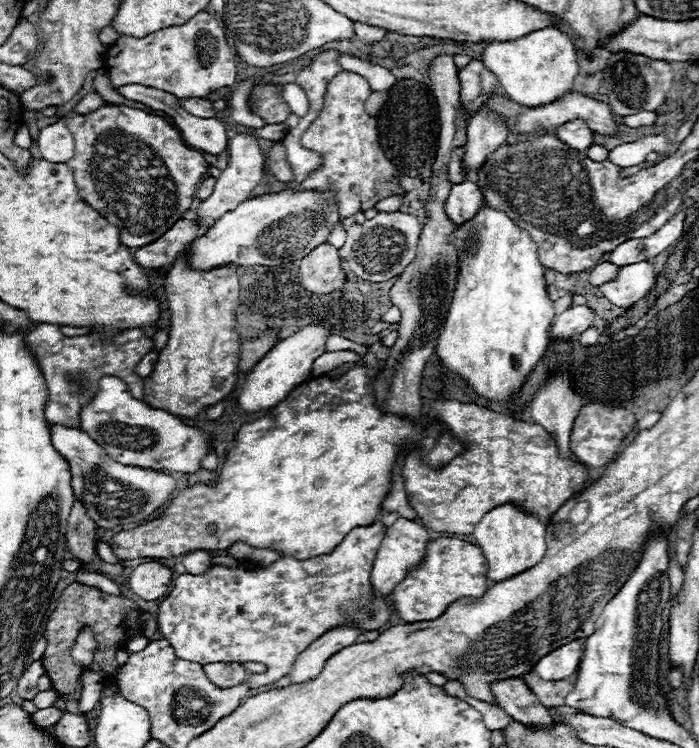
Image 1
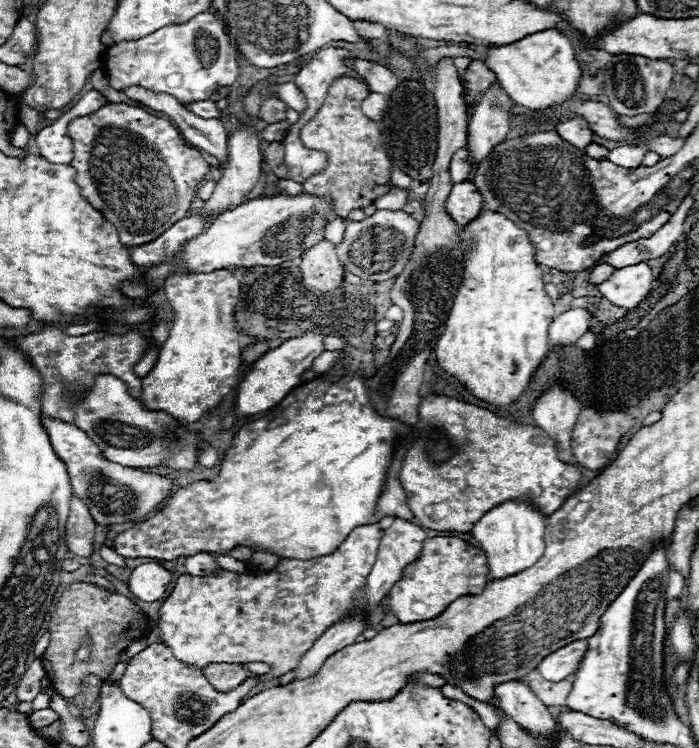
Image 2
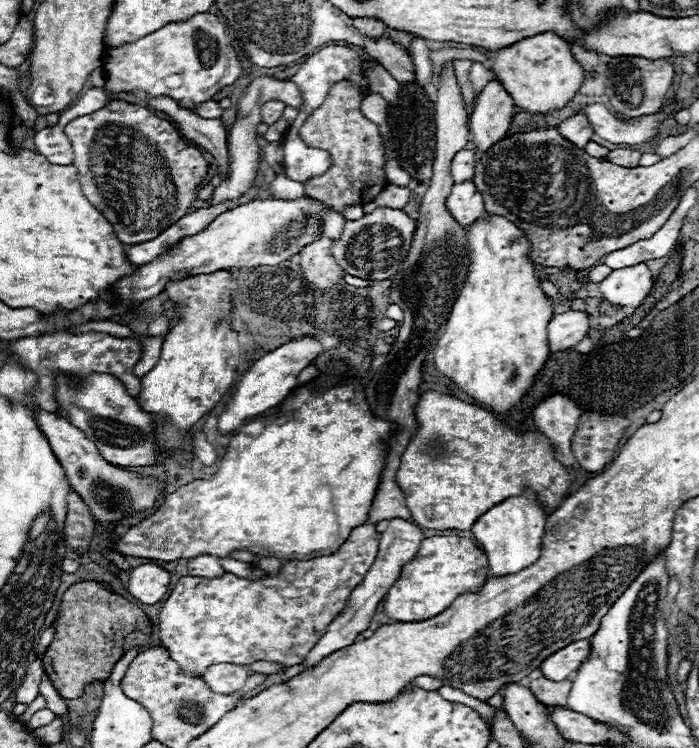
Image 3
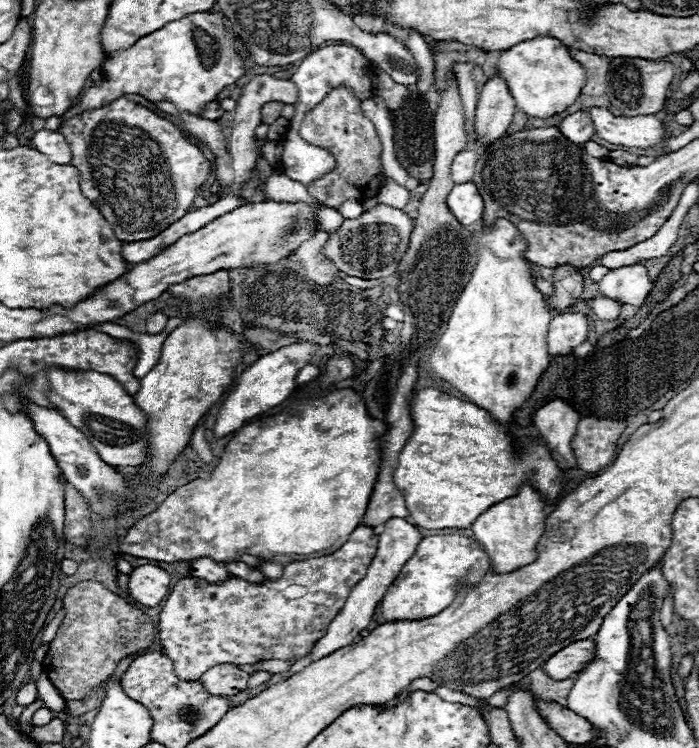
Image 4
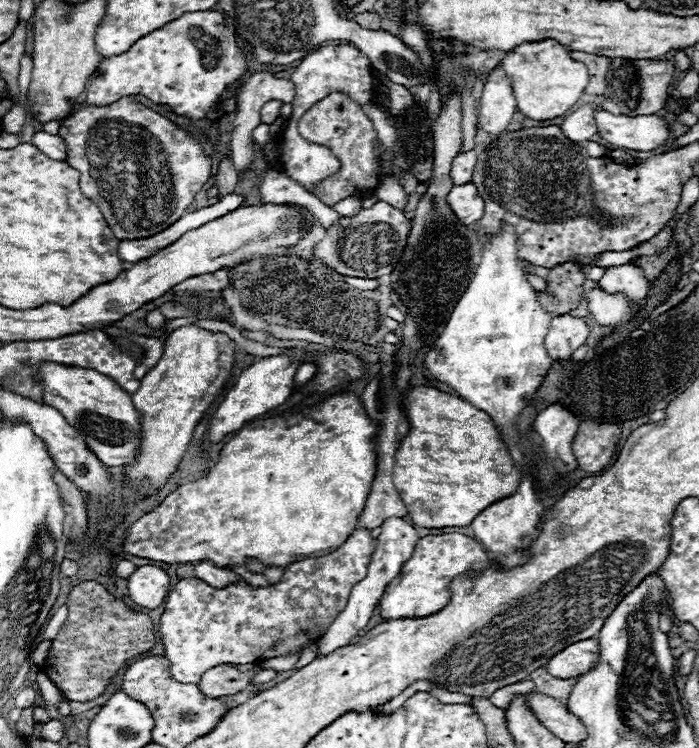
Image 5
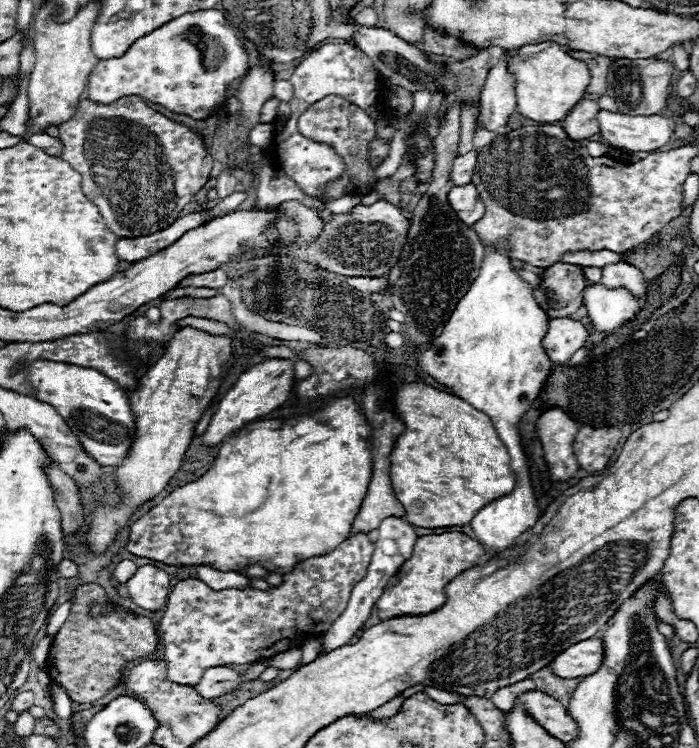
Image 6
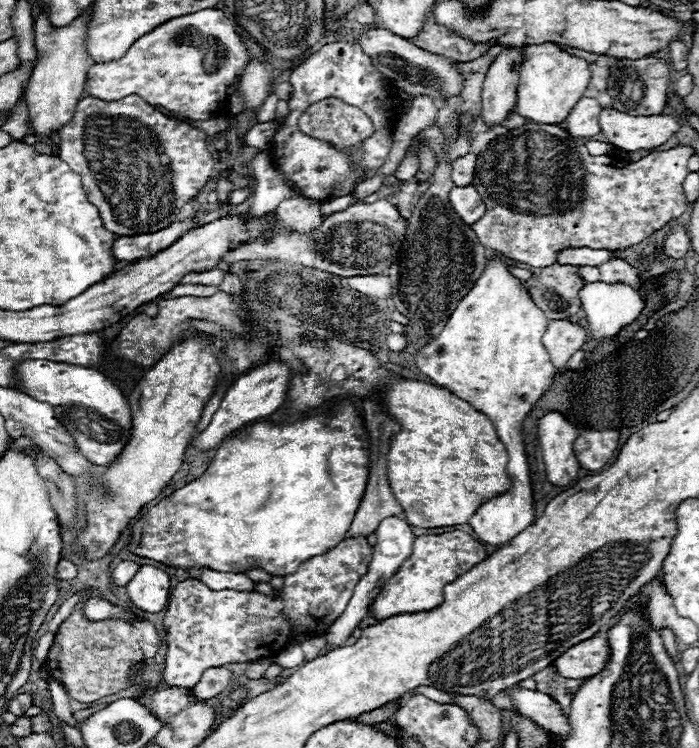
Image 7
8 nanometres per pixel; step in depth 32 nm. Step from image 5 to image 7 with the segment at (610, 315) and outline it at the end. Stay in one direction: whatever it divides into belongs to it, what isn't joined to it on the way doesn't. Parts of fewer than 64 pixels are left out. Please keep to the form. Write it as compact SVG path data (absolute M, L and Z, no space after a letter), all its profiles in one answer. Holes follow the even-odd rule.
M602 282L584 284L584 288L580 290L580 302L582 302L582 310L586 312L588 338L596 338L596 340L608 340L616 336L624 326L632 324L644 308L644 298L634 288L622 284L606 286Z

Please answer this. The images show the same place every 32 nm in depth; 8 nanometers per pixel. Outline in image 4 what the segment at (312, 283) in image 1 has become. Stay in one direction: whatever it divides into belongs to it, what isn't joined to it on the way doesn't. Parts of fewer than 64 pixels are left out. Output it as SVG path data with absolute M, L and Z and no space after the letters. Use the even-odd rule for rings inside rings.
M320 228L316 232L316 236L310 240L310 242L304 242L296 256L300 258L300 264L304 266L306 270L306 276L316 282L318 286L330 286L336 278L340 278L340 270L334 266L332 260L328 260L324 254L322 254L322 248L326 244L328 236L326 232Z

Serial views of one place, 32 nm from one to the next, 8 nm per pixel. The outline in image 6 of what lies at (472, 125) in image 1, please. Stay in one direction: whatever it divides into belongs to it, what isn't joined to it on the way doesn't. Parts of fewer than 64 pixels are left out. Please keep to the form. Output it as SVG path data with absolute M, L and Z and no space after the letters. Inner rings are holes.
M506 52L500 62L488 72L480 94L478 122L490 132L504 128L510 116L516 112L514 76L506 70L506 58L510 58L510 54L514 52Z

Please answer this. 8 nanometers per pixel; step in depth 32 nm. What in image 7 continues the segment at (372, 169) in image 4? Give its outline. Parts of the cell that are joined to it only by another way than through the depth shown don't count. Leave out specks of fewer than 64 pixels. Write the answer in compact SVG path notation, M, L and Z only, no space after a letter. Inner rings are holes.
M324 98L320 102L316 102L314 106L310 106L302 118L298 120L298 128L306 134L306 136L312 136L312 138L318 138L318 140L326 140L330 142L334 148L338 150L350 150L354 146L358 146L360 142L364 142L366 138L370 138L374 134L374 126L372 126L372 120L362 112L358 110L356 106L350 106L346 102L342 102L340 98Z

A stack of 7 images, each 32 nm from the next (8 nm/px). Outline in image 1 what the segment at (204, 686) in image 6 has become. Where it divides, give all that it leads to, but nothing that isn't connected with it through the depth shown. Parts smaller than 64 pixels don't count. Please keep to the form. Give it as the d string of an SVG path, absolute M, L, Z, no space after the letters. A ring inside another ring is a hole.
M212 662L204 666L206 676L222 688L242 684L246 680L246 668L240 662Z

